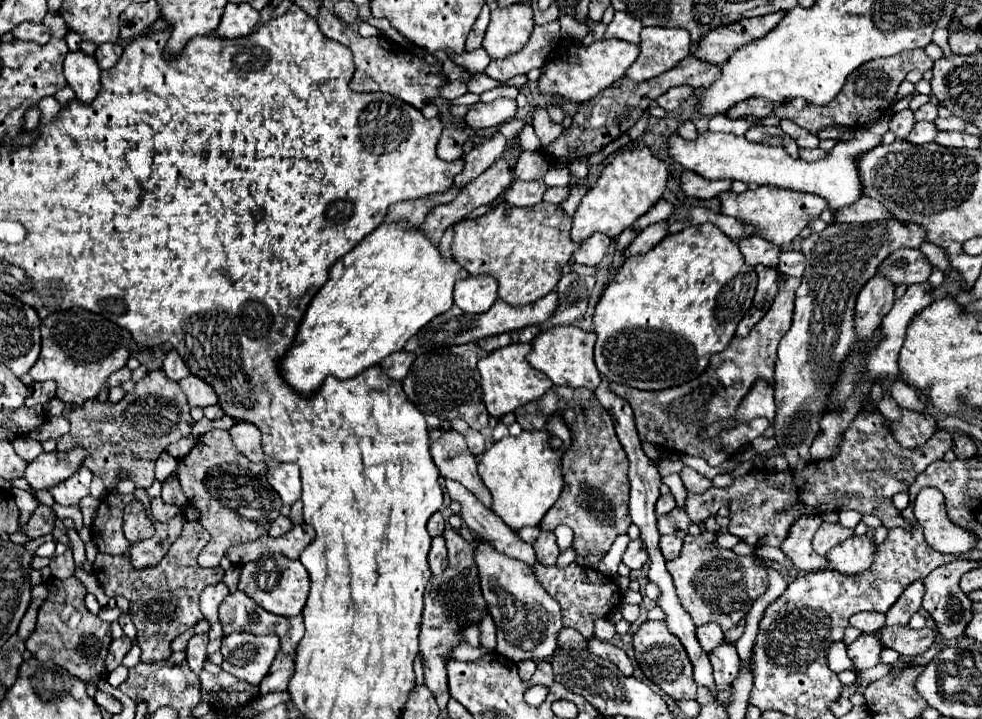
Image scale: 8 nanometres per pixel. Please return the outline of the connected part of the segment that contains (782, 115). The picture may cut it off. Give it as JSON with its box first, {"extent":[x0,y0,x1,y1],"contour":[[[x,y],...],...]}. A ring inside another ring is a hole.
{"extent":[775,49,933,133],"contour":[[[915,49],[911,53],[897,53],[895,57],[885,57],[885,59],[875,59],[869,61],[867,65],[861,65],[859,69],[855,69],[855,73],[851,73],[851,77],[847,77],[843,89],[837,93],[835,101],[829,101],[827,105],[811,105],[807,101],[803,101],[801,97],[787,101],[783,105],[779,105],[775,109],[775,115],[779,119],[791,119],[793,123],[797,123],[799,127],[817,133],[819,129],[827,127],[827,125],[843,125],[843,127],[851,127],[851,129],[859,129],[863,127],[863,123],[875,121],[877,117],[881,117],[891,99],[897,93],[897,87],[905,81],[905,75],[913,69],[919,71],[927,71],[931,69],[933,61],[925,55],[923,49]]]}

